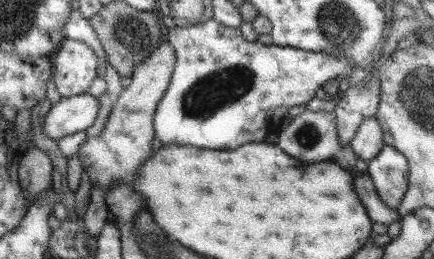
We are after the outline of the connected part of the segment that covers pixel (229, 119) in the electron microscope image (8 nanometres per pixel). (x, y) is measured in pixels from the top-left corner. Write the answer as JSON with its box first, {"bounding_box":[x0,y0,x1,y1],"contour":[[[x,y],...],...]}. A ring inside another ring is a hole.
{"bounding_box":[153,18,353,149],"contour":[[[212,18],[208,21],[205,21],[204,23],[197,23],[188,27],[179,27],[175,26],[174,29],[171,30],[164,30],[164,39],[173,47],[173,53],[175,53],[175,63],[174,68],[167,86],[167,89],[164,91],[163,97],[159,100],[159,104],[157,104],[157,108],[155,109],[155,114],[153,114],[153,127],[154,127],[154,134],[155,138],[159,139],[159,141],[162,144],[169,145],[173,143],[177,143],[177,145],[193,145],[193,147],[203,147],[203,149],[235,149],[235,147],[239,147],[239,145],[243,145],[243,143],[251,143],[251,141],[257,141],[257,142],[263,142],[265,141],[265,137],[267,135],[277,135],[277,141],[278,141],[278,134],[281,131],[281,127],[283,126],[283,119],[285,119],[285,116],[287,114],[287,110],[293,106],[299,106],[303,104],[307,104],[307,102],[315,95],[321,94],[320,89],[321,87],[327,82],[335,77],[342,76],[342,75],[349,75],[351,73],[351,69],[353,69],[352,65],[346,61],[346,59],[337,58],[337,56],[329,56],[327,54],[323,53],[312,53],[307,52],[304,50],[299,50],[296,48],[291,47],[280,47],[277,45],[261,45],[261,43],[257,43],[257,41],[253,41],[253,43],[249,43],[249,41],[245,41],[243,37],[241,36],[240,29],[232,27],[225,27],[225,25],[221,25],[221,23],[218,23],[217,21],[214,21]]]}

